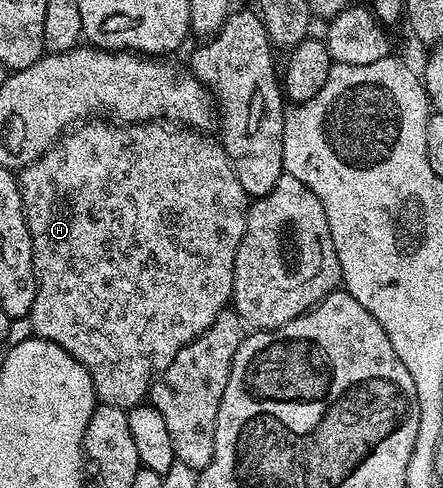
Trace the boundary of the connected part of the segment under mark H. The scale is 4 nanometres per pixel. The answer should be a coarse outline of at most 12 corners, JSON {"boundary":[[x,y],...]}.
{"boundary":[[96,118],[19,169],[33,333],[145,403],[229,307],[215,135]]}

